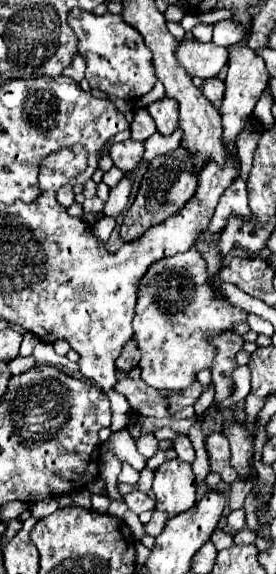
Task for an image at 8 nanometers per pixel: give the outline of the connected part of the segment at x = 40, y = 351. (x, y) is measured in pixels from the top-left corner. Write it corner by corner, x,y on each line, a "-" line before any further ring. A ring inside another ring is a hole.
38,342
34,346
34,354
32,354
38,362
46,362
46,364
54,364
54,366
62,366
71,371
79,370
78,363
70,362
66,356
58,356
54,352
54,346
52,344
44,344
44,342

